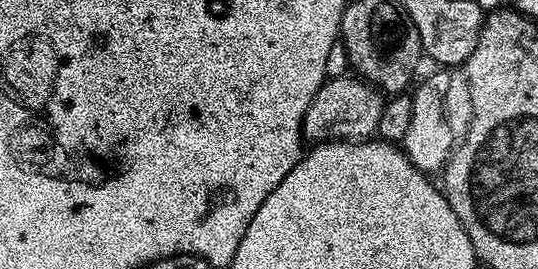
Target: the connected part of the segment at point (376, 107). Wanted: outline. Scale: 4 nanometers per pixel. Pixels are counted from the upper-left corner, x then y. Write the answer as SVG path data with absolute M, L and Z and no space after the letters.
M360 77L349 78L326 78L319 93L315 93L305 119L301 123L301 134L310 144L365 141L376 136L379 116L383 114L386 96Z

